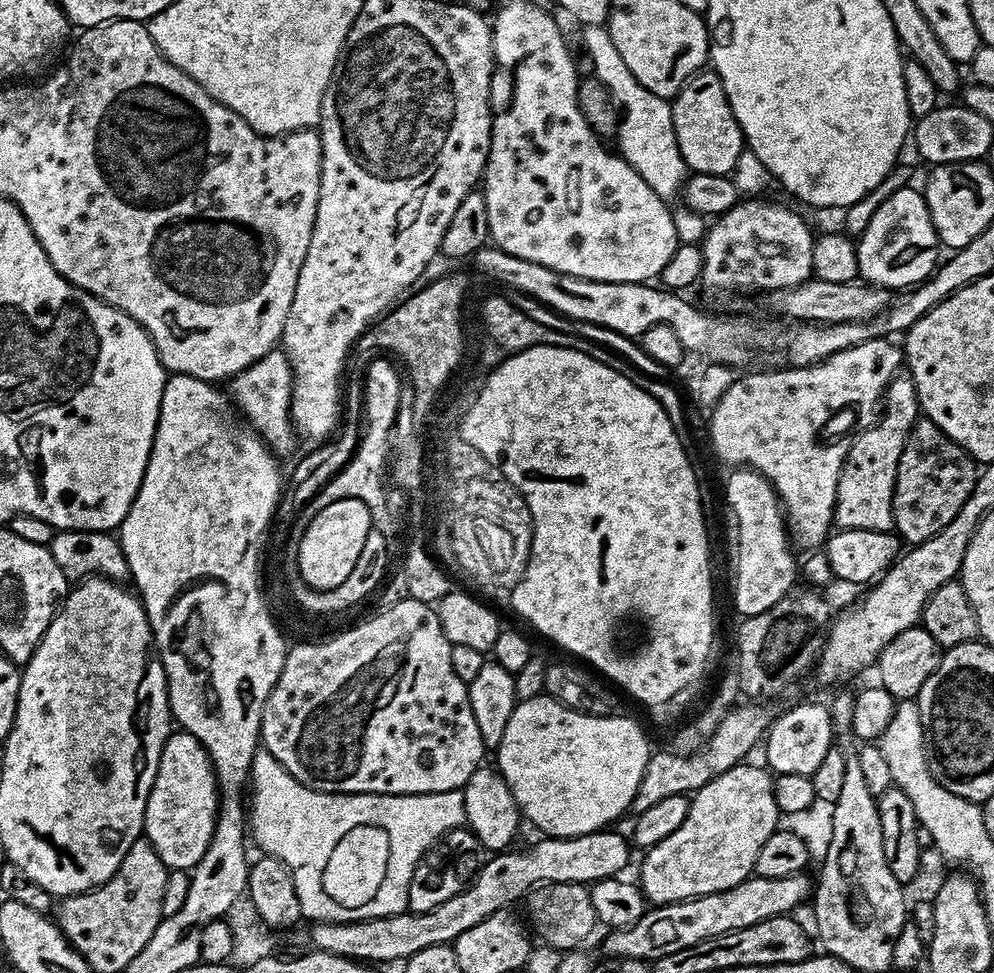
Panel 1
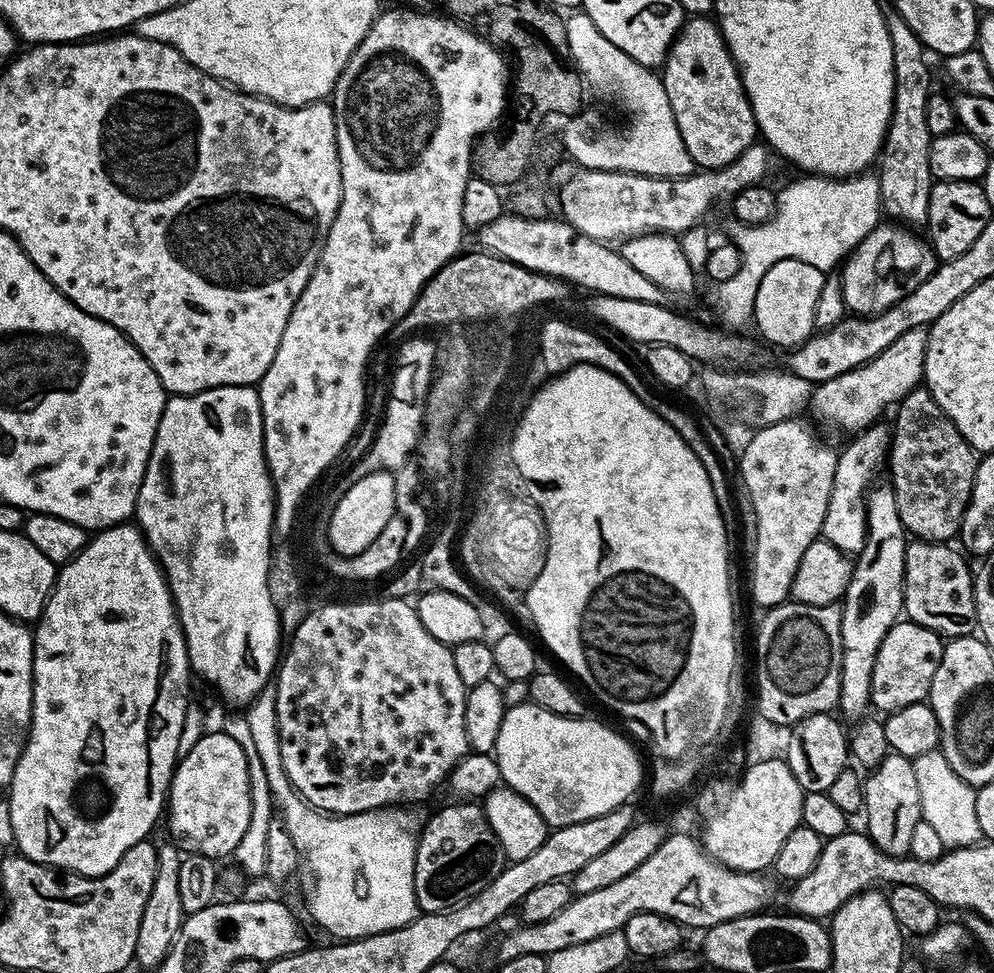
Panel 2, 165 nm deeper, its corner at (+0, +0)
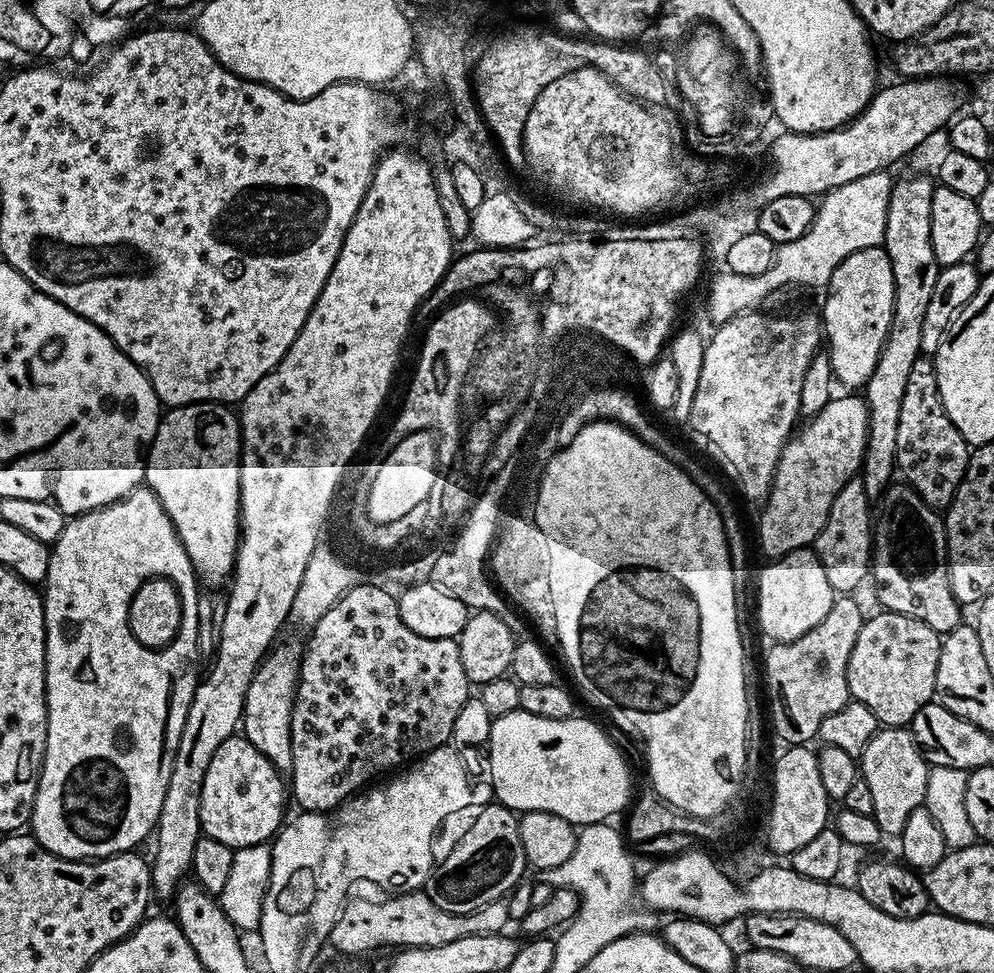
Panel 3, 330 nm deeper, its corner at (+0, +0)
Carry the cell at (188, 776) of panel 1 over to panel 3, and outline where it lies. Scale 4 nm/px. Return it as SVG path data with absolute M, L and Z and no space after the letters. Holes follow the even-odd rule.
M234 734L218 750L214 750L214 758L210 758L210 767L206 770L206 778L202 782L202 798L200 799L200 830L203 835L214 838L233 850L254 846L271 841L285 823L284 796L286 800L286 784L281 773L250 741L243 735Z

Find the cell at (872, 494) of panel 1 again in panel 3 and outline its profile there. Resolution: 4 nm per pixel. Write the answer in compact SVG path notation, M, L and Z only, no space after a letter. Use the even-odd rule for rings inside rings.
M863 479L848 480L846 486L838 490L830 514L815 538L814 551L826 570L826 579L830 581L833 593L855 593L855 588L869 579L874 547L874 508L868 504L871 503Z

